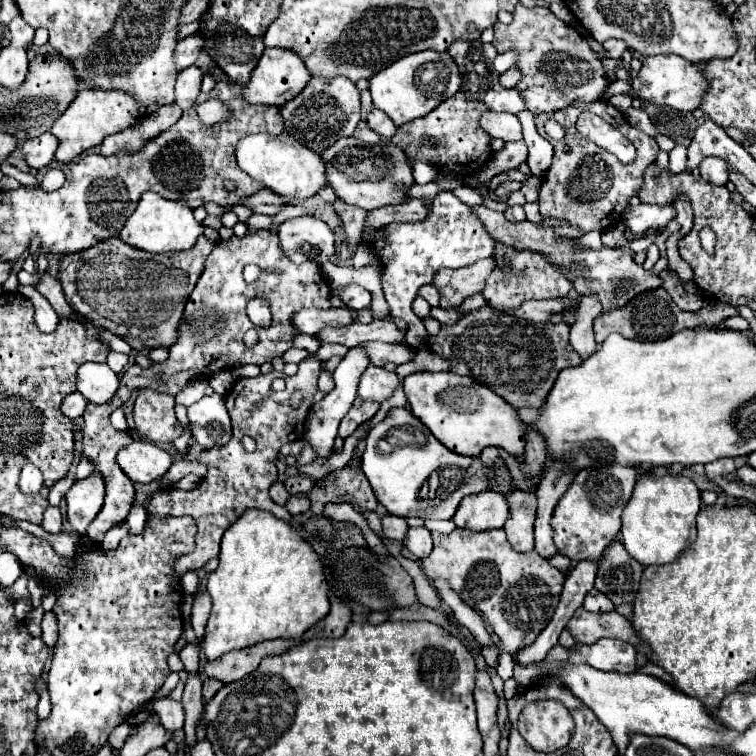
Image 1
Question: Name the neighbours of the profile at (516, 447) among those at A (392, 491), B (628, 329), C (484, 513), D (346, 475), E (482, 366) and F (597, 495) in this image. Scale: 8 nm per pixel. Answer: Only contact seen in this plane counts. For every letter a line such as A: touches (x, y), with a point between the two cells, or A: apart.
A: touches (439, 439)
B: apart
C: apart
D: apart
E: touches (485, 386)
F: apart

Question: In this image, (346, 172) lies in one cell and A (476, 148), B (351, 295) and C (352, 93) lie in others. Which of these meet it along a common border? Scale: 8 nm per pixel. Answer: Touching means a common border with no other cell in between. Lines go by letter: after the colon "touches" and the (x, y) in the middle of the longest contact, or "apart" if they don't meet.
A: touches (400, 149)
B: apart
C: touches (335, 141)

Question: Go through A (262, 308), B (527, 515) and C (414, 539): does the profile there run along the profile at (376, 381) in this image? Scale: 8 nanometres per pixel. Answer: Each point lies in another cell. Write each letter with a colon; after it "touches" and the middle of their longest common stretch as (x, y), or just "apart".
A: apart
B: apart
C: apart

